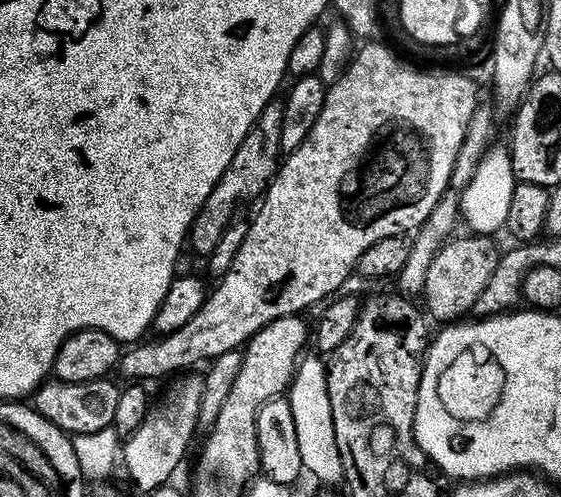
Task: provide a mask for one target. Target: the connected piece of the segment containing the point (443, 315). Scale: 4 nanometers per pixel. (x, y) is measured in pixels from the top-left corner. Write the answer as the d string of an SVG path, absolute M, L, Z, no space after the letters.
M466 233L463 239L458 238L451 238L429 256L425 264L426 276L422 279L425 314L431 320L439 319L442 325L461 320L473 312L500 258L500 251L494 248L495 240L491 236Z

